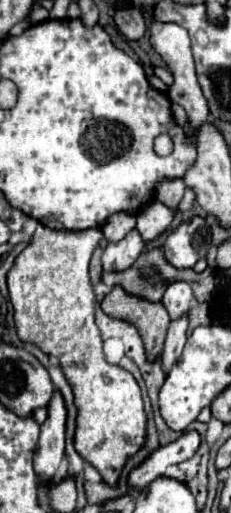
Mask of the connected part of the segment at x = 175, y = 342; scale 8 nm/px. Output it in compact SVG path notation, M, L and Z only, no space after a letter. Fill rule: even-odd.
M188 316L170 324L166 344L164 344L164 352L162 352L162 370L164 370L164 374L170 372L170 368L174 366L174 362L182 354L182 348L184 348L184 342L186 342L186 328L188 328Z

